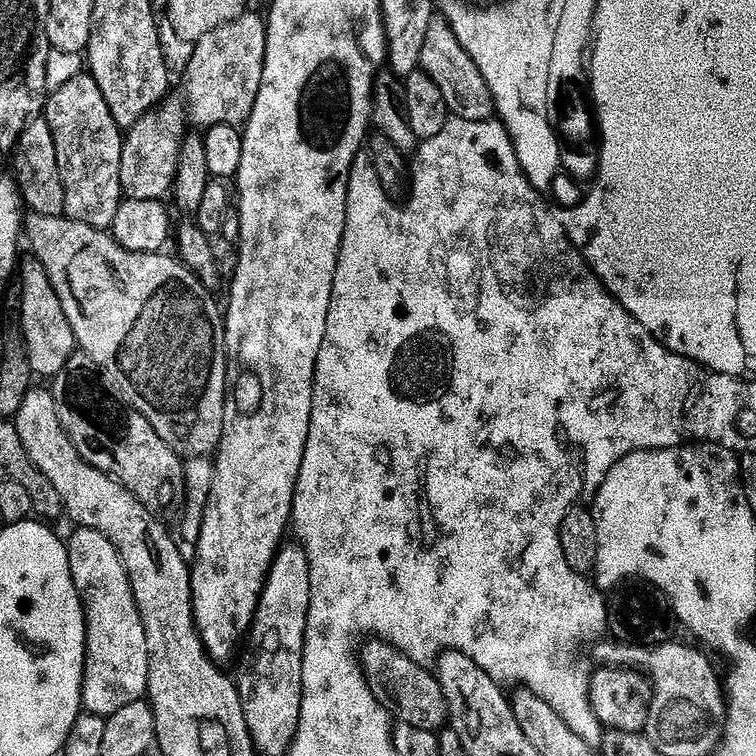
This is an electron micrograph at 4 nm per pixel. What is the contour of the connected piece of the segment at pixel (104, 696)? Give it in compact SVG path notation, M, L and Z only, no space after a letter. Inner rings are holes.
M77 527L72 537L67 537L68 561L74 578L74 586L80 591L84 605L86 643L84 646L84 695L82 708L85 713L107 718L130 702L144 700L147 693L146 633L140 611L128 581L128 572L114 546L102 534L89 528Z

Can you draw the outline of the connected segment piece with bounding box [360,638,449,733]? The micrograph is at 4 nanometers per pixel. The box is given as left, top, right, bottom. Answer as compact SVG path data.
M375 638L369 639L363 645L360 652L360 662L364 666L364 676L368 679L368 685L373 690L378 689L378 695L385 705L390 709L391 715L395 717L400 724L409 724L418 730L430 730L434 733L441 731L440 727L449 723L448 703L446 702L446 694L442 690L439 679L435 675L432 676L425 665L414 662L406 654L402 654L393 644L387 644L384 640Z

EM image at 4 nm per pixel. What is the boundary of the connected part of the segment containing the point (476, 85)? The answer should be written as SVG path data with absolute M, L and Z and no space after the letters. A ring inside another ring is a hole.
M436 14L430 22L418 63L423 72L430 74L430 78L438 82L438 90L442 90L442 98L446 98L446 106L455 119L470 122L493 119L496 103L490 86L486 86L486 78L482 78L478 66L470 58L470 54L466 54L466 50L458 42L454 30L443 15Z

